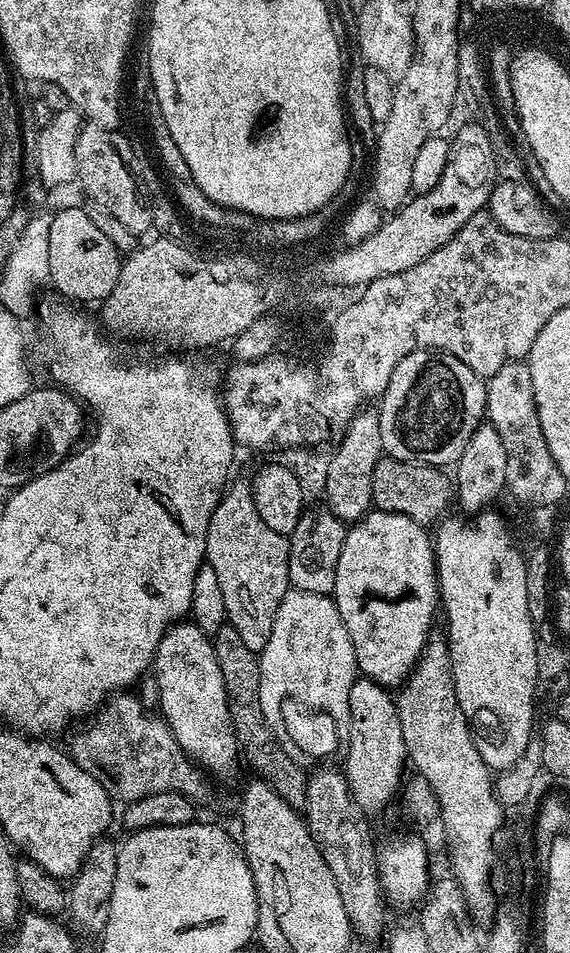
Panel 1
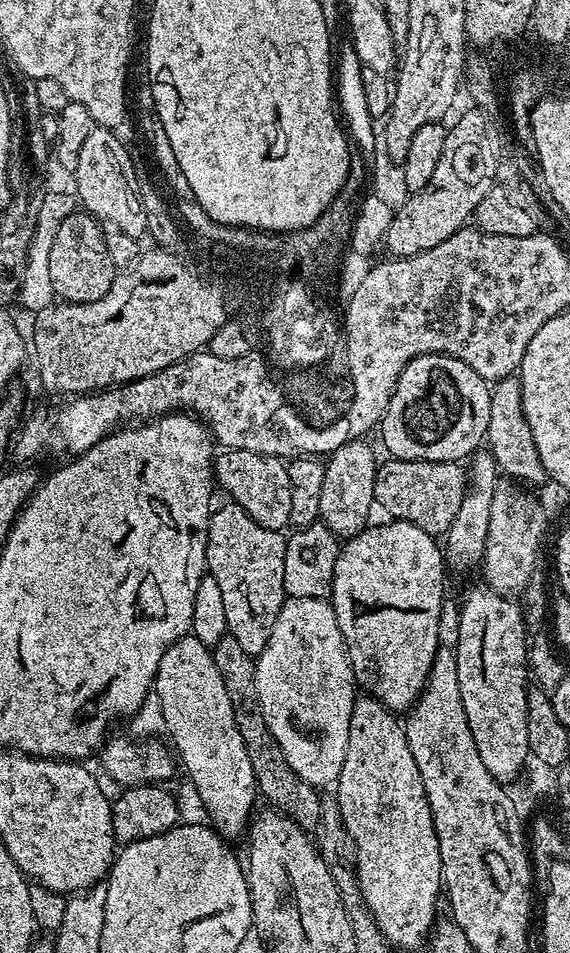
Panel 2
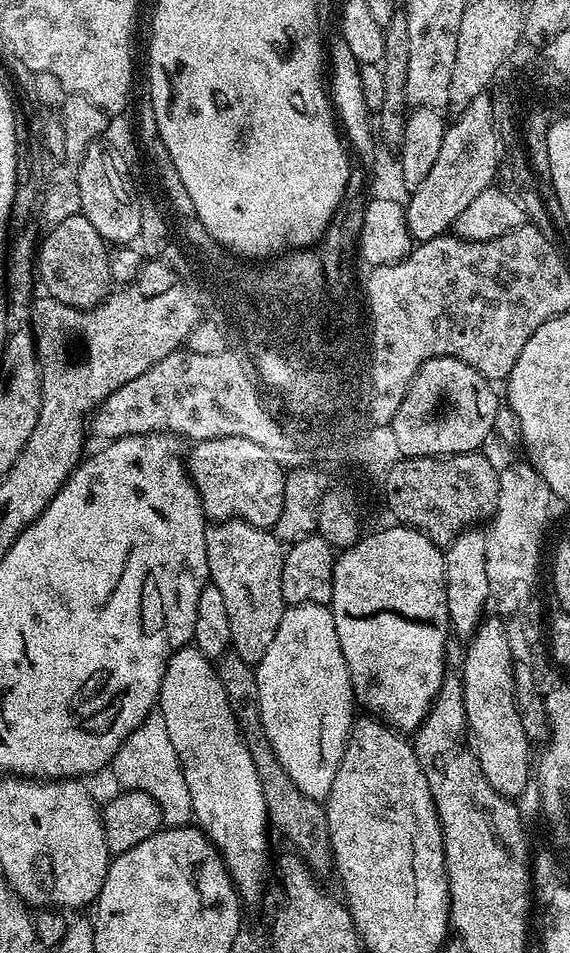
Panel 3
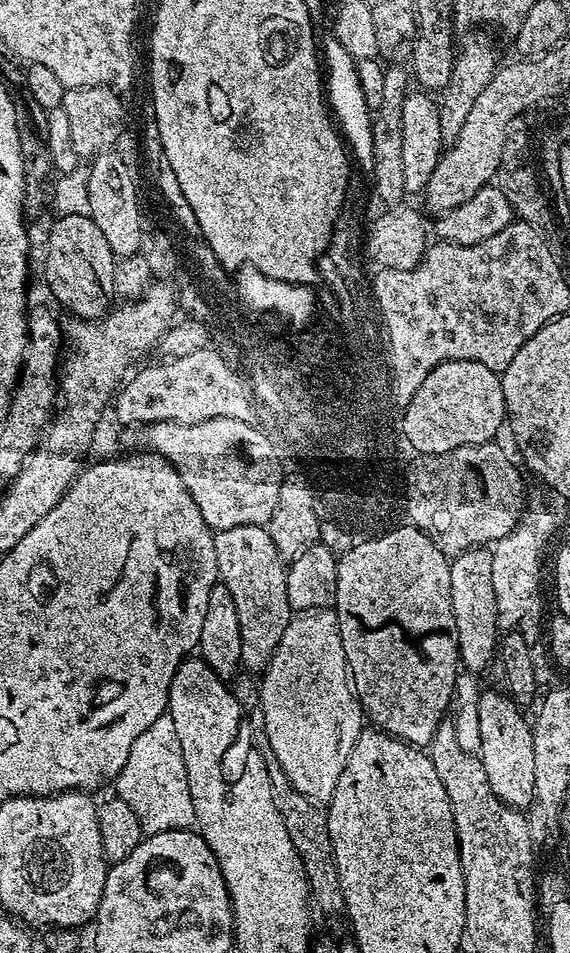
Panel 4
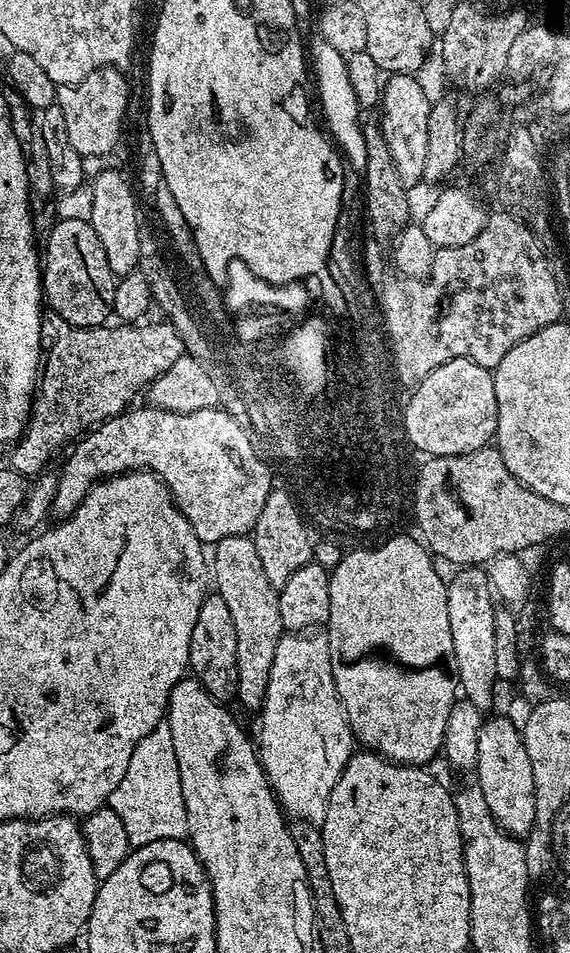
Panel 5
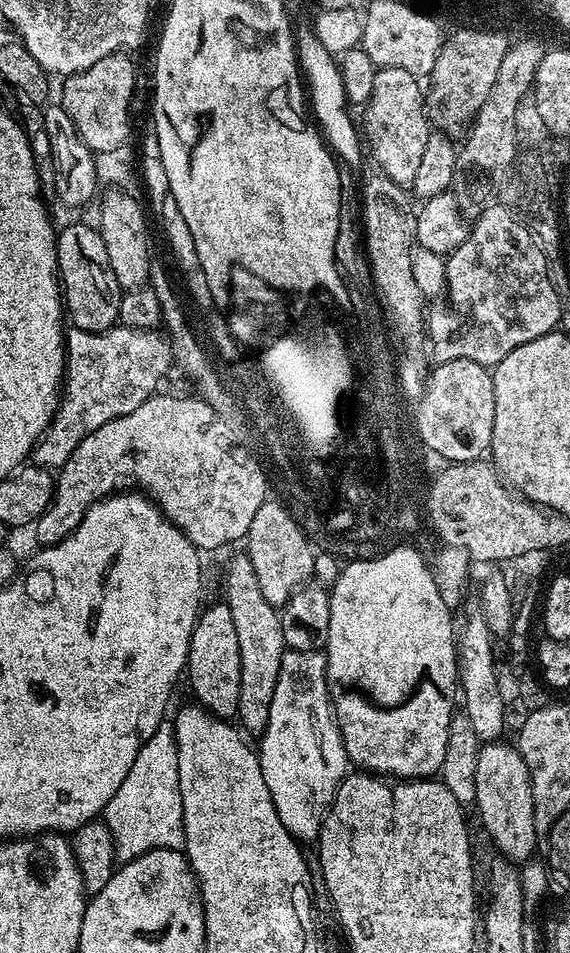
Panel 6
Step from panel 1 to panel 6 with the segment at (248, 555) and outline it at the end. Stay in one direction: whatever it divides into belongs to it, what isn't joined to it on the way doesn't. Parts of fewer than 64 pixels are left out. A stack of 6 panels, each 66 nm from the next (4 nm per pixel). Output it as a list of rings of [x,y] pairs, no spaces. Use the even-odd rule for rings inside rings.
[[[247,554],[234,557],[225,566],[222,600],[228,605],[230,615],[234,617],[234,630],[238,630],[238,650],[242,658],[242,686],[236,711],[238,724],[245,733],[260,734],[268,725],[270,702],[274,698],[274,686],[278,682],[286,649],[278,608],[271,605],[262,594],[254,566]]]

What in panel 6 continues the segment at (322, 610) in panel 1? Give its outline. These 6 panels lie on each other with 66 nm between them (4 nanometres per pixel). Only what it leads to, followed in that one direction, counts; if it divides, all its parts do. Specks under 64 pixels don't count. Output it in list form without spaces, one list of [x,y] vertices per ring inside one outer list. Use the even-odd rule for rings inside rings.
[[[285,651],[284,657],[282,658],[280,673],[278,674],[278,682],[274,686],[274,698],[270,702],[270,718],[268,719],[268,725],[264,728],[259,740],[260,748],[258,744],[258,755],[260,758],[262,778],[266,778],[266,790],[270,790],[270,798],[274,802],[274,810],[278,810],[278,818],[282,818],[282,826],[286,826],[288,833],[290,833],[297,842],[305,842],[304,840],[315,841],[324,828],[324,819],[328,816],[328,811],[332,805],[333,798],[336,796],[338,786],[342,783],[350,768],[350,761],[344,749],[342,738],[340,737],[340,728],[336,725],[336,713],[332,706],[332,697],[328,695],[328,657],[323,651]]]

